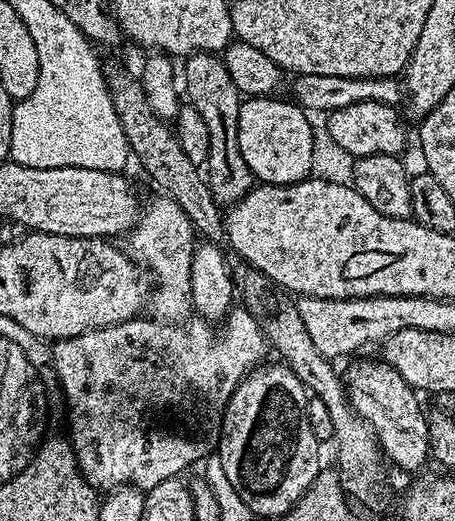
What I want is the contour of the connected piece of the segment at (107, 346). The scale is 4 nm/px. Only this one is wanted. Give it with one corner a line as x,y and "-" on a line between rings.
233,307
229,310
228,316
223,321
225,333
221,334
217,334
213,330
216,328
210,322
202,319
189,319
184,323
166,323
156,319
141,320
134,319
111,327
83,331
83,335
75,335
71,339
55,341
51,345
53,372
61,384
63,405
67,410
69,444
72,445
73,453
77,456
77,465
81,468
81,474
84,475
85,481
98,491
110,491
120,487
120,485
131,485
142,491
148,491
159,487
159,483
163,483
167,479
180,478
182,476
181,472
188,465
195,464
196,466
218,444
221,419
225,416
225,405
231,399
235,387
252,369
256,369
266,360
267,338
262,322
244,307

